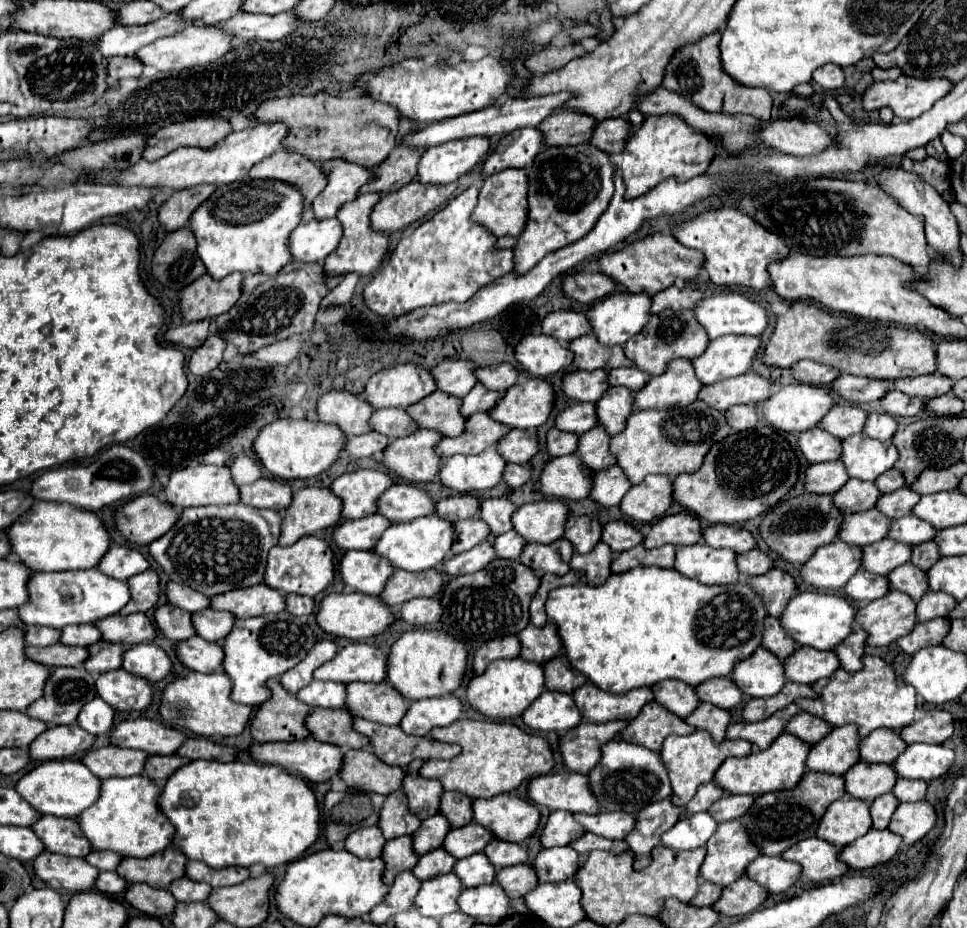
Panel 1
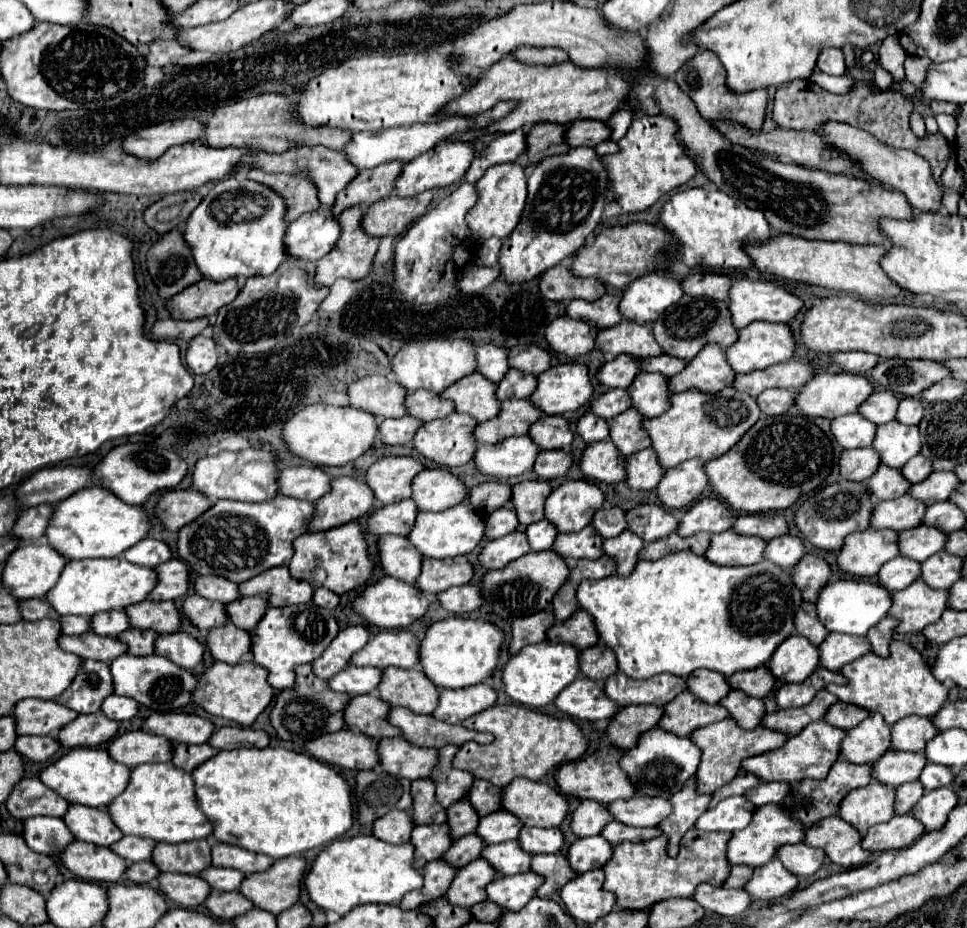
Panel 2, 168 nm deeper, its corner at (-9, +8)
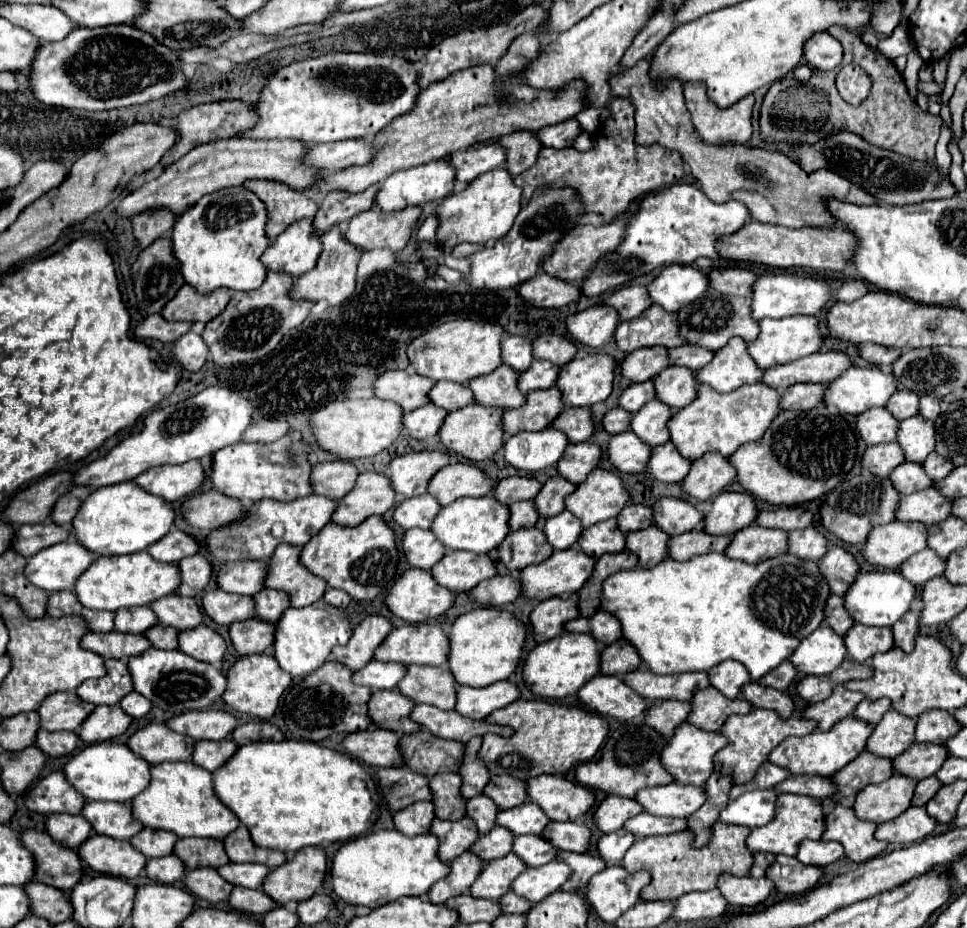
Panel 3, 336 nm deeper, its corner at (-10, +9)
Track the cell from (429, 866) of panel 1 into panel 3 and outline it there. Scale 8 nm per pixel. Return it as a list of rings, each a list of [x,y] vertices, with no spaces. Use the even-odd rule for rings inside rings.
[[[496,827],[490,833],[482,835],[480,841],[470,847],[470,851],[478,853],[478,857],[482,857],[482,861],[486,863],[508,855],[512,851],[512,843],[514,843],[514,833],[504,827]]]

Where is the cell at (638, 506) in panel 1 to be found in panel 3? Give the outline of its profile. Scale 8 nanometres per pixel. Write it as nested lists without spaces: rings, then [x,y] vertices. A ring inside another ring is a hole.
[[[706,453],[704,457],[696,459],[692,463],[692,469],[688,477],[684,479],[684,493],[698,499],[706,501],[728,487],[736,479],[736,469],[730,465],[728,457],[720,453]]]

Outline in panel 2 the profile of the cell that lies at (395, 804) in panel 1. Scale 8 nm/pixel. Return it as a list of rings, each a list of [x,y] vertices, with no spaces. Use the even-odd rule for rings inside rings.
[[[413,780],[411,782],[411,798],[413,798],[413,822],[419,824],[443,824],[445,808],[435,800],[433,780]]]

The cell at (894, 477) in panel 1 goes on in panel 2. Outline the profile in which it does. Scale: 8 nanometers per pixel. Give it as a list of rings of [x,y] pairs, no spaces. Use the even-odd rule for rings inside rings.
[[[917,454],[917,456],[913,456],[903,468],[901,468],[901,474],[909,480],[909,482],[921,482],[921,480],[925,480],[929,474],[931,474],[931,462],[929,462],[929,458],[925,458],[925,456],[921,456],[921,454]]]

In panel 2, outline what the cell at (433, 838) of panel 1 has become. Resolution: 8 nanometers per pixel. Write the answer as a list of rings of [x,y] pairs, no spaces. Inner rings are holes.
[[[467,800],[455,802],[453,806],[447,808],[447,826],[449,826],[449,836],[453,840],[471,834],[477,828],[479,816],[475,814],[473,806]]]

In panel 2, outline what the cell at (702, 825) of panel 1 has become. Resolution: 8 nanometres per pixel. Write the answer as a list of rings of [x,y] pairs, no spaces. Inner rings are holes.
[[[731,796],[721,800],[715,808],[707,810],[697,822],[695,828],[703,832],[733,832],[741,830],[751,822],[753,804],[741,796]]]

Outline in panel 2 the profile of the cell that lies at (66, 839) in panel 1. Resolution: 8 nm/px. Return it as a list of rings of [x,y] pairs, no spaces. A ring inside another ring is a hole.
[[[69,806],[67,814],[63,816],[63,822],[71,830],[71,834],[81,840],[95,846],[111,846],[117,842],[123,834],[113,826],[109,814],[105,814],[105,808],[89,808],[89,806]]]

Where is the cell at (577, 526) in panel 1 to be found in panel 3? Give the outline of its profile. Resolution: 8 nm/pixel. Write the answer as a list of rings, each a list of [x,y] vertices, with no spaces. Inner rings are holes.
[[[626,505],[626,509],[622,509],[622,513],[618,515],[618,527],[624,533],[632,533],[632,531],[640,531],[646,529],[654,523],[654,513],[652,507],[648,505]]]

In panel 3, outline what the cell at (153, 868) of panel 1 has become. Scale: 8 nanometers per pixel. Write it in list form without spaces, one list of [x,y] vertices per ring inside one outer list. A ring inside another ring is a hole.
[[[180,839],[178,845],[174,847],[174,855],[178,855],[188,869],[198,869],[198,867],[222,867],[230,859],[224,851],[224,843],[220,839]]]

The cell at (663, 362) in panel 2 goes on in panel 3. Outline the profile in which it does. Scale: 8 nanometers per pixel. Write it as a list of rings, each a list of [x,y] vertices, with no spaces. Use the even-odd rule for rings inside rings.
[[[682,345],[682,347],[674,347],[668,351],[670,353],[670,363],[672,365],[686,365],[688,369],[702,369],[704,365],[708,365],[714,359],[714,351],[712,349],[704,349],[698,345]]]

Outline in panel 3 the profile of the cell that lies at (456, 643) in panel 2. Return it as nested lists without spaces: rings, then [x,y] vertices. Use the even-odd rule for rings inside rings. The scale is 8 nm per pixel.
[[[480,607],[464,613],[456,619],[450,633],[450,671],[460,685],[470,687],[486,687],[496,681],[508,679],[520,663],[524,641],[526,625],[510,611]]]

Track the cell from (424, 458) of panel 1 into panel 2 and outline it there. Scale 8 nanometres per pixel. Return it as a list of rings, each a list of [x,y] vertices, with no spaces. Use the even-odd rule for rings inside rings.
[[[453,412],[447,418],[423,424],[413,438],[413,448],[437,466],[463,466],[473,458],[475,440],[471,432],[475,424],[469,414]]]

